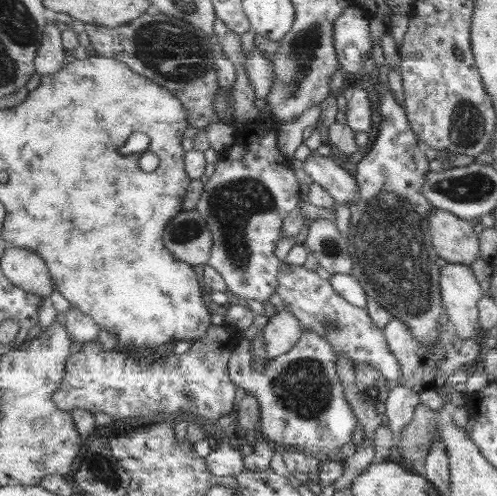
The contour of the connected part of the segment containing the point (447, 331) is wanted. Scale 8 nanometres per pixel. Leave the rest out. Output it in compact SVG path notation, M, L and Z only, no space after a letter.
M391 318L382 328L388 349L398 359L399 371L401 371L399 385L416 393L421 393L423 390L435 391L455 370L459 368L464 370L476 363L481 348L478 338L459 339L444 318L440 319L440 323L442 326L431 345L423 345L421 341L413 339L409 327L397 318Z

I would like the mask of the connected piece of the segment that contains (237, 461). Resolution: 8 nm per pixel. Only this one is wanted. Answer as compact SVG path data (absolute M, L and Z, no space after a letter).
M224 440L216 448L211 449L204 459L213 475L235 478L236 474L244 469L242 457L238 447Z

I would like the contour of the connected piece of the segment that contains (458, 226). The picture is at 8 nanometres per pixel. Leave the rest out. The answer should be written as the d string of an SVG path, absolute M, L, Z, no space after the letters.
M434 207L430 209L427 220L431 244L437 257L447 263L471 266L480 256L478 234L469 221Z

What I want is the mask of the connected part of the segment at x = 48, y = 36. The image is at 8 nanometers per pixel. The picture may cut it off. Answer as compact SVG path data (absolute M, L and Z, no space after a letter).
M49 20L41 48L37 51L36 72L42 76L52 76L61 71L67 52L63 46L63 33L55 20Z

